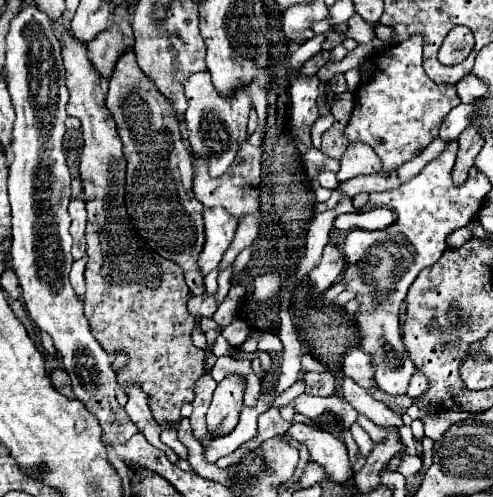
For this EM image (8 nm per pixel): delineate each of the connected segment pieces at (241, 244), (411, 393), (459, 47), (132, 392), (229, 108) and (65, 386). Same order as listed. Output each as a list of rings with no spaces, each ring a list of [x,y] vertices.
[[[254,215],[242,217],[240,223],[238,223],[238,229],[236,229],[236,235],[234,235],[234,239],[232,239],[232,245],[230,245],[228,251],[224,253],[218,271],[224,271],[228,265],[232,265],[234,259],[238,257],[238,253],[240,253],[242,249],[250,247],[256,237],[258,237],[258,221],[256,221],[256,217],[254,217]]]
[[[416,373],[412,379],[410,379],[410,385],[408,385],[408,397],[418,397],[418,395],[422,395],[424,391],[428,389],[428,383],[426,383],[426,379],[424,379],[424,375],[420,375],[420,373]]]
[[[456,25],[442,41],[442,47],[438,51],[438,59],[442,65],[458,65],[462,63],[474,47],[474,35],[468,27]]]
[[[132,383],[132,387],[128,385],[126,389],[128,389],[128,391],[126,391],[128,403],[126,403],[126,407],[124,407],[126,415],[138,425],[138,431],[140,431],[154,447],[164,449],[164,453],[168,455],[168,459],[170,459],[172,463],[176,463],[176,461],[178,461],[178,455],[176,455],[170,447],[166,447],[166,445],[160,441],[160,427],[156,425],[156,421],[154,421],[154,417],[152,417],[152,411],[150,411],[150,405],[148,405],[148,395],[144,395],[142,387],[136,385],[136,383]]]
[[[208,71],[190,75],[188,81],[184,83],[184,91],[186,91],[186,99],[188,99],[184,123],[186,123],[192,153],[198,159],[208,159],[210,177],[220,177],[230,167],[230,163],[234,161],[238,147],[248,139],[246,125],[248,125],[248,113],[252,107],[250,97],[244,89],[232,101],[220,99],[220,95],[216,95],[216,89],[212,87]]]
[[[54,369],[54,371],[50,371],[50,379],[52,379],[52,385],[56,391],[60,391],[66,397],[72,397],[72,387],[70,387],[70,379],[68,379],[66,371]]]

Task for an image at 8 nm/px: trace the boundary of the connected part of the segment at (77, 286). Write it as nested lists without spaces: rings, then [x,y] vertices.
[[[78,259],[78,261],[74,261],[72,271],[70,271],[70,283],[72,283],[76,295],[84,295],[84,291],[86,291],[86,285],[84,285],[84,265],[86,265],[86,259]]]

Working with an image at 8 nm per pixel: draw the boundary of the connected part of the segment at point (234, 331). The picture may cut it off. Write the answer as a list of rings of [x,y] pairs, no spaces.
[[[234,319],[228,327],[222,329],[224,339],[226,339],[232,347],[236,347],[236,349],[246,341],[248,333],[250,333],[250,327],[248,327],[248,323],[246,323],[244,319]]]

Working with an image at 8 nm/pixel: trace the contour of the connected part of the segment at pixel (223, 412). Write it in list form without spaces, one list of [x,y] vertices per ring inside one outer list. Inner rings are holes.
[[[230,373],[222,383],[218,383],[206,421],[208,429],[214,435],[226,435],[236,427],[238,415],[244,407],[242,401],[244,389],[246,389],[246,377],[238,373]]]

